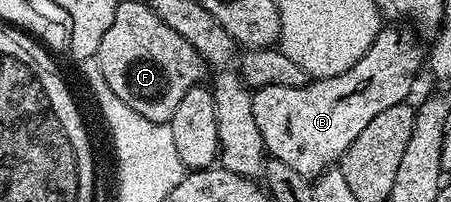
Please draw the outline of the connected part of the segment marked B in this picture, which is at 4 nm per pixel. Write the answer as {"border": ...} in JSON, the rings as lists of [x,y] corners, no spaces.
{"border":[[[406,26],[379,27],[376,38],[368,50],[363,52],[360,62],[344,70],[344,74],[314,78],[300,86],[288,86],[279,82],[253,89],[252,118],[256,118],[256,126],[260,126],[260,138],[266,143],[267,153],[273,159],[284,162],[284,166],[308,178],[317,178],[327,168],[337,165],[344,150],[356,142],[356,137],[364,131],[368,122],[372,122],[372,118],[376,118],[376,114],[388,110],[388,106],[404,104],[411,99],[409,96],[414,88],[414,79],[418,71],[424,68],[424,52],[418,49],[413,35],[415,33]]]}

